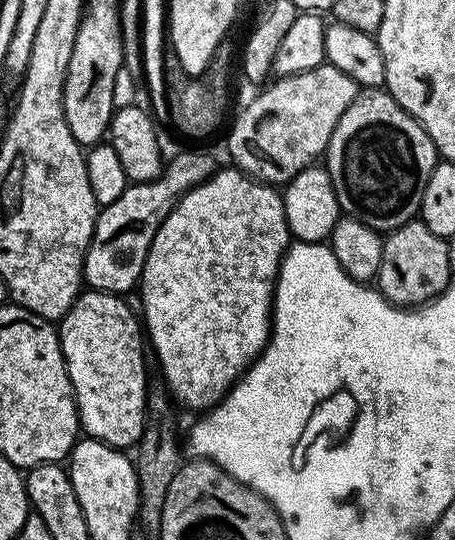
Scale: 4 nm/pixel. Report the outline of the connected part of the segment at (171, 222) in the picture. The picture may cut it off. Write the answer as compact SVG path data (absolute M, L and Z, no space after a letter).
M237 168L229 169L219 169L217 174L213 174L204 184L200 184L195 190L190 190L179 200L177 206L164 220L164 224L160 224L160 228L152 240L152 248L146 257L140 279L140 291L142 290L142 310L140 309L140 314L144 319L144 330L148 335L149 345L151 342L154 345L155 352L158 353L159 363L157 362L157 365L162 371L169 393L175 399L178 397L184 405L198 410L197 412L205 412L217 406L230 393L230 387L262 355L262 349L270 341L274 284L278 281L278 267L281 266L283 258L286 257L286 251L292 242L292 235L286 223L282 194L279 191L274 191L277 189L273 185L261 180L255 180L251 175Z

